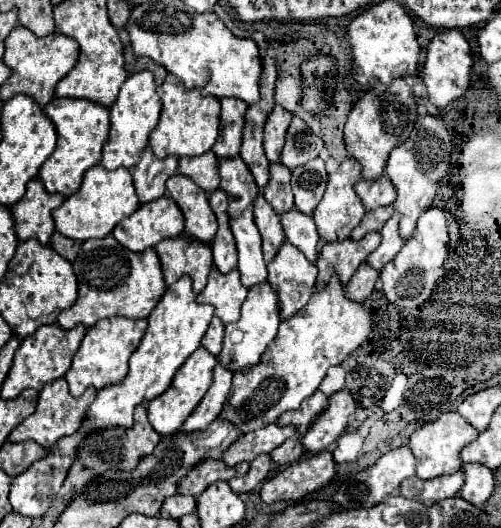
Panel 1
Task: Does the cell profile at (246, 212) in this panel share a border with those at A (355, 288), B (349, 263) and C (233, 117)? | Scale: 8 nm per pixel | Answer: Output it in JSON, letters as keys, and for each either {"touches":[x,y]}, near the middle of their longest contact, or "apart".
{"A":"apart","B":"apart","C":{"touches":[229,159]}}

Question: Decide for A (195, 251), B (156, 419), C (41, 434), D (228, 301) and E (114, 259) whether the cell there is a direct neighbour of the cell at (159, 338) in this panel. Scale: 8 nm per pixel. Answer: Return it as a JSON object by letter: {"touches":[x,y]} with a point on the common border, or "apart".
{"A":{"touches":[191,281]},"B":{"touches":[173,376]},"C":{"touches":[90,404]},"D":{"touches":[206,303]},"E":{"touches":[158,302]}}

